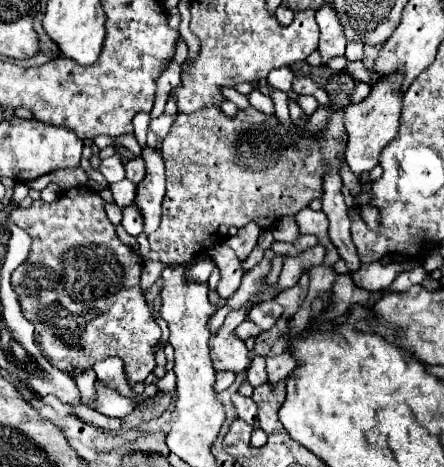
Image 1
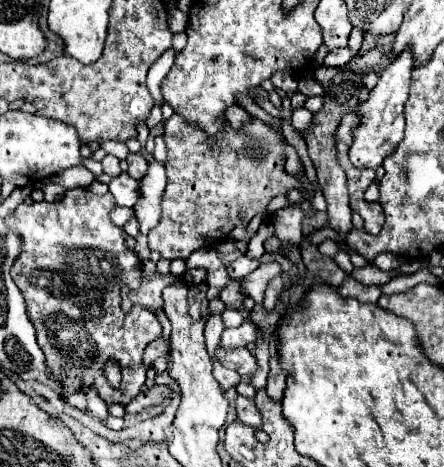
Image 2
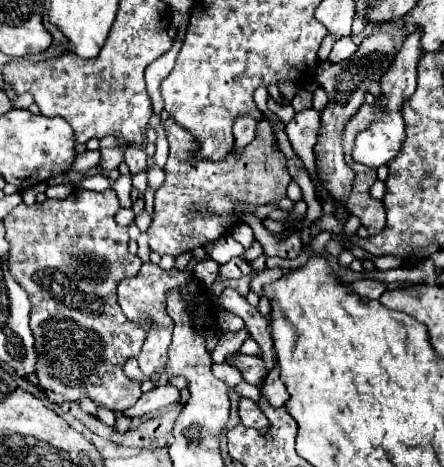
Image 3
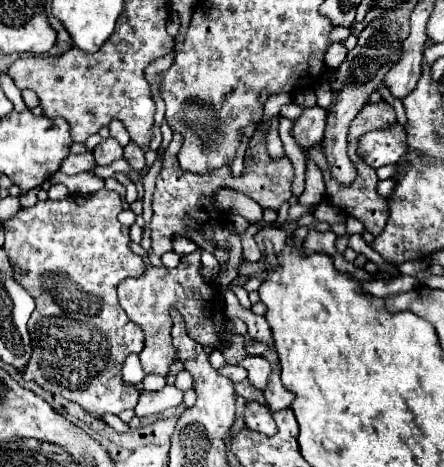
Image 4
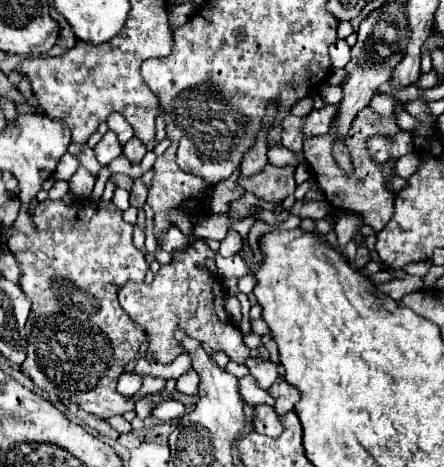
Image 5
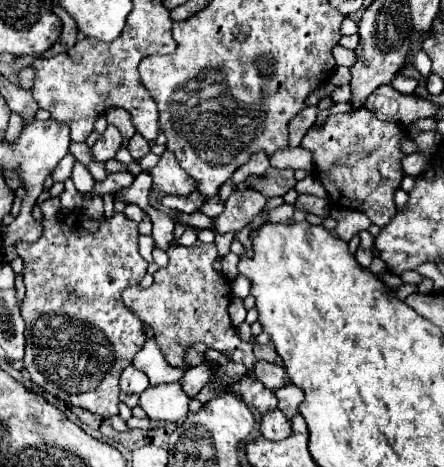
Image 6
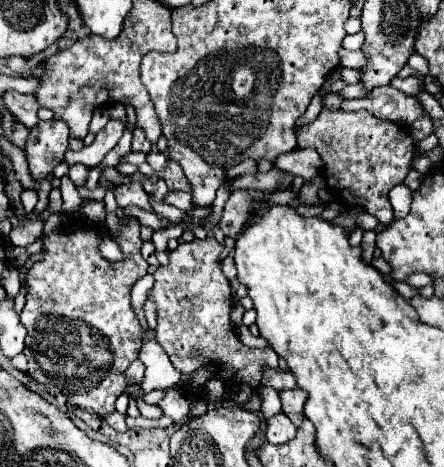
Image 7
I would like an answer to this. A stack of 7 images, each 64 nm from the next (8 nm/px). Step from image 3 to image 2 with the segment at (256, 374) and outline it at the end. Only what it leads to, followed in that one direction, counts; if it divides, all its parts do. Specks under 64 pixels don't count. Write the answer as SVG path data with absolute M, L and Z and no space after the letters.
M216 348L216 358L226 366L226 368L232 368L236 370L242 380L248 380L256 374L258 370L258 362L254 358L254 354L250 354L246 348L238 348L238 350L232 350L232 352L226 352L226 350L220 350Z

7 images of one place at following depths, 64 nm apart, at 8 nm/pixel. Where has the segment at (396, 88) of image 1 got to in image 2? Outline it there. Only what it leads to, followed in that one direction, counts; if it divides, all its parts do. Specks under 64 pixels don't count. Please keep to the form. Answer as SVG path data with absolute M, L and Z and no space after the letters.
M410 48L396 56L396 60L382 72L378 84L370 92L370 98L358 106L358 114L362 114L362 122L354 132L354 142L350 148L350 160L358 168L378 168L382 166L384 158L396 150L404 136L404 114L402 108L408 100L408 92L412 86L412 70L414 70L414 56Z

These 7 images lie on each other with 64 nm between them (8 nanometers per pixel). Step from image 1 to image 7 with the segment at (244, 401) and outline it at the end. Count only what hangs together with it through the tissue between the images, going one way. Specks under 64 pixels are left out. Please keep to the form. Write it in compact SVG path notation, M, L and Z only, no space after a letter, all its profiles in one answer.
M278 414L272 420L268 420L266 438L272 444L288 444L296 436L296 426L288 420L288 416Z

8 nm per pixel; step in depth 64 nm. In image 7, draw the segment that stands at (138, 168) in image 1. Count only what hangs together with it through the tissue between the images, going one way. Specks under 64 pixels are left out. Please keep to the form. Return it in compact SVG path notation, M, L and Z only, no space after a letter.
M134 128L134 138L132 138L132 152L150 152L152 144L146 140L142 128Z

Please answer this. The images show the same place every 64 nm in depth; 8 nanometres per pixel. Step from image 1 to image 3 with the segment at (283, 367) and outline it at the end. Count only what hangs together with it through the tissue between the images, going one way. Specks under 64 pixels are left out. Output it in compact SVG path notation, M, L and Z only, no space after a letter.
M274 364L274 368L268 372L266 376L266 386L262 386L262 396L268 398L268 402L274 406L274 408L280 408L286 404L288 400L288 392L280 380L280 368Z

